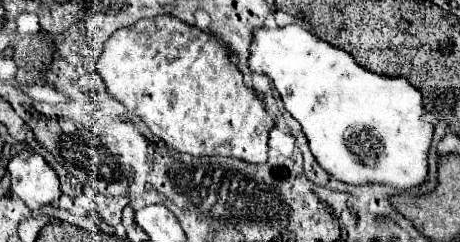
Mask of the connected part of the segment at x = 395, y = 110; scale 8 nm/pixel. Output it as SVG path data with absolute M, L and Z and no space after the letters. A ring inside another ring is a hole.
M300 26L256 30L248 64L254 72L272 78L284 108L300 122L314 158L332 178L354 186L392 186L400 192L428 182L428 150L434 138L434 126L424 118L422 94L416 92L408 80L374 74L362 68L348 52L320 40Z

